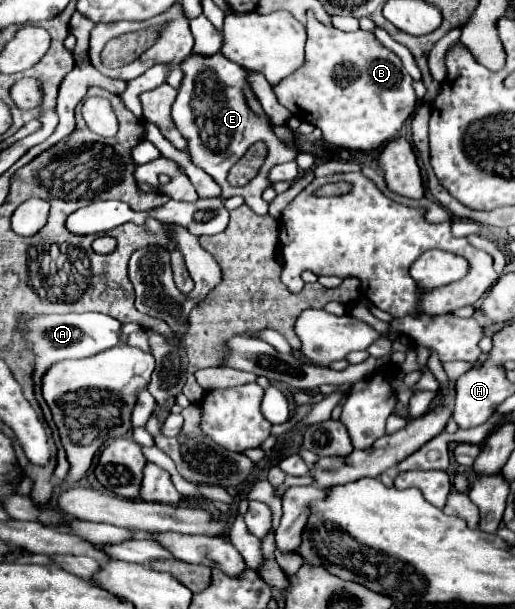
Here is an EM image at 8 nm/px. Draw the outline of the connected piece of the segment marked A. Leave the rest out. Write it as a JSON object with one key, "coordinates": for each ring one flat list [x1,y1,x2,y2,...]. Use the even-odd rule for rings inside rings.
{"coordinates":[[84,312,84,314,42,314,42,316,30,316,26,318,26,324,20,328,22,338,30,346,34,354,34,392,36,398,40,396,40,378,46,368,50,368,54,362,66,360,66,358,88,358,92,354,98,354,102,350,108,350,118,344,118,332,120,322,98,312]]}

